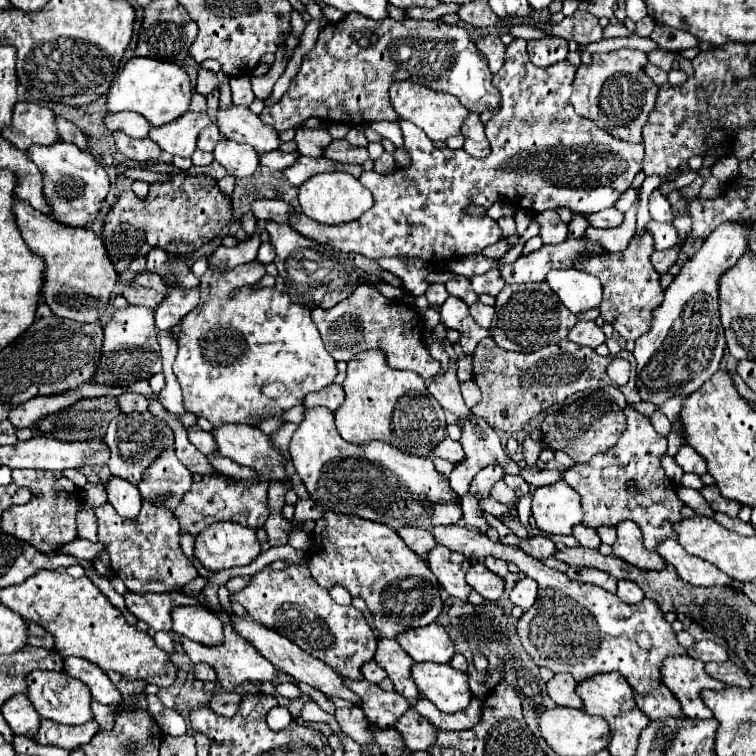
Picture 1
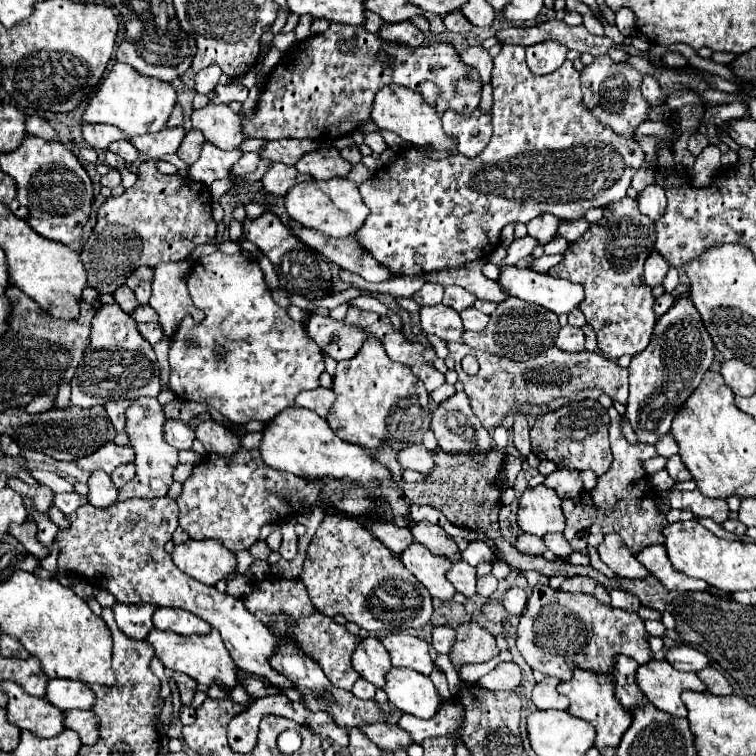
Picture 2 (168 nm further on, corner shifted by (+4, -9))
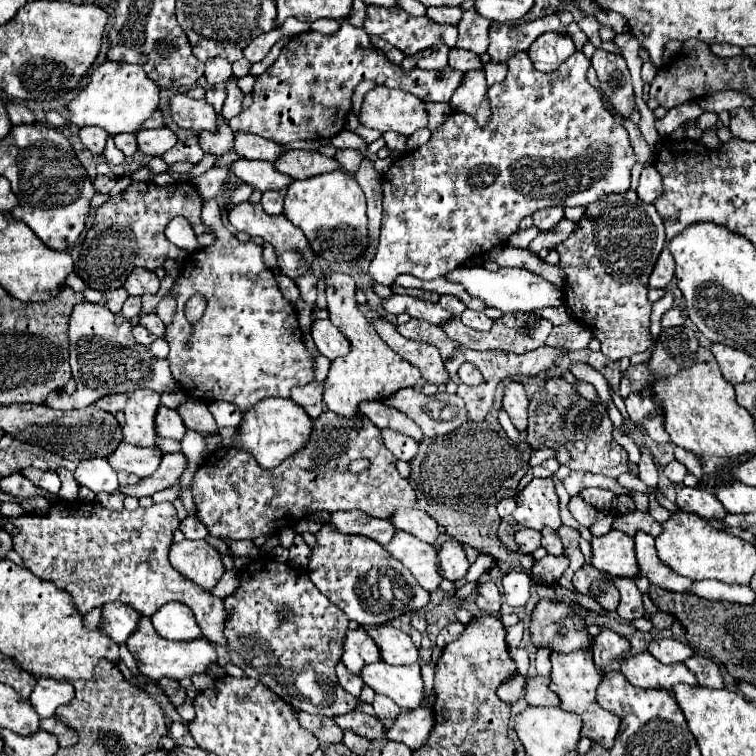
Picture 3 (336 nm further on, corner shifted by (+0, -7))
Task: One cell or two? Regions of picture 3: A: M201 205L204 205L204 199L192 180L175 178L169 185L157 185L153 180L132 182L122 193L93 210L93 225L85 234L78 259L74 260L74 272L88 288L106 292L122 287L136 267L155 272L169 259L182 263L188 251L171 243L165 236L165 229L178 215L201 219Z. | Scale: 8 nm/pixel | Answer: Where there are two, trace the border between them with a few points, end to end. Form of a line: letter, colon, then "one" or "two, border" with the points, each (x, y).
A: one

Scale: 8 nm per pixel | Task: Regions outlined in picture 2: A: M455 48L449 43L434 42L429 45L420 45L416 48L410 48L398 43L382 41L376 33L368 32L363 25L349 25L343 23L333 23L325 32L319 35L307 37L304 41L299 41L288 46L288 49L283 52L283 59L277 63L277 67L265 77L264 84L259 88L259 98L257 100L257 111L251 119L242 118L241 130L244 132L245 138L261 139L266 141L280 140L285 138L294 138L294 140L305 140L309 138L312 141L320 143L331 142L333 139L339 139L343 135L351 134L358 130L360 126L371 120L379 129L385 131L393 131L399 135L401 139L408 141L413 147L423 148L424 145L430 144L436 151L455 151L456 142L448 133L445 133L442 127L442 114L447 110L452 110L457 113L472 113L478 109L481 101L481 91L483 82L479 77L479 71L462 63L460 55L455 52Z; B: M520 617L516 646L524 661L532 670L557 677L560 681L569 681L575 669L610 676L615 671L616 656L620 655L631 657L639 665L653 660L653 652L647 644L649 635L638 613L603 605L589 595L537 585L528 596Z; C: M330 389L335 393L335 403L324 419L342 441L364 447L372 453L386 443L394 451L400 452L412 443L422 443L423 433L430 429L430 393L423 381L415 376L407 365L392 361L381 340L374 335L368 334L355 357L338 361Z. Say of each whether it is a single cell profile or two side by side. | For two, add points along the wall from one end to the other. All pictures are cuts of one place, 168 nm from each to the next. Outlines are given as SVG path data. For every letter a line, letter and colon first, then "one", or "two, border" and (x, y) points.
A: two, border (441, 114), (416, 91), (392, 83), (383, 86), (374, 95), (370, 109), (370, 119)
B: one
C: one

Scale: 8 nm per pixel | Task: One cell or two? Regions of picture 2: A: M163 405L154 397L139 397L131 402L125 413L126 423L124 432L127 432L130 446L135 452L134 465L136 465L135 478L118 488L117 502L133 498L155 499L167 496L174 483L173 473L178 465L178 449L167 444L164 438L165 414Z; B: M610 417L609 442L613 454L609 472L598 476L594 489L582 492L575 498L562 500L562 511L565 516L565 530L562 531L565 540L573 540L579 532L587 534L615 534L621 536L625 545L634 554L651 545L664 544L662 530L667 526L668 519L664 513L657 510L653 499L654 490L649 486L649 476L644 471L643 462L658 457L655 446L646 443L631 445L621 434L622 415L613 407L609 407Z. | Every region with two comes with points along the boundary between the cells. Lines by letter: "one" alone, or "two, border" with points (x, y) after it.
A: one
B: one

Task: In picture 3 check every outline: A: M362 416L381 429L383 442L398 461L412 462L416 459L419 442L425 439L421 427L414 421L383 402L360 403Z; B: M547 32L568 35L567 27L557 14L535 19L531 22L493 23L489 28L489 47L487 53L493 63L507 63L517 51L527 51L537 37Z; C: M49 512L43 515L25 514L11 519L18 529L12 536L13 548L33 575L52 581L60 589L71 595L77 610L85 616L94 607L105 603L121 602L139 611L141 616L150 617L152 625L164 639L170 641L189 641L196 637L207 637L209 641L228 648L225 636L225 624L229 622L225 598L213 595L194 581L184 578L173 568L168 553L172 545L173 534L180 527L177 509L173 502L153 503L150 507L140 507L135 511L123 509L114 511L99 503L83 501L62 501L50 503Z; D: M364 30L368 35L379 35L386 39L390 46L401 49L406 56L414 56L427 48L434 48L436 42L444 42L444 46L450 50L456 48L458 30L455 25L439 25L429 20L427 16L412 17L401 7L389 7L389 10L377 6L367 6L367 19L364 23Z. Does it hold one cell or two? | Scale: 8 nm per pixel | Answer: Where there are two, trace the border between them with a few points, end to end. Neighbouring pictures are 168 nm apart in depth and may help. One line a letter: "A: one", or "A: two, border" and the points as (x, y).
A: two, border (381, 430), (383, 428), (392, 428), (407, 434), (418, 442)
B: one
C: two, border (149, 616), (166, 602), (181, 602), (192, 612), (202, 635)
D: one

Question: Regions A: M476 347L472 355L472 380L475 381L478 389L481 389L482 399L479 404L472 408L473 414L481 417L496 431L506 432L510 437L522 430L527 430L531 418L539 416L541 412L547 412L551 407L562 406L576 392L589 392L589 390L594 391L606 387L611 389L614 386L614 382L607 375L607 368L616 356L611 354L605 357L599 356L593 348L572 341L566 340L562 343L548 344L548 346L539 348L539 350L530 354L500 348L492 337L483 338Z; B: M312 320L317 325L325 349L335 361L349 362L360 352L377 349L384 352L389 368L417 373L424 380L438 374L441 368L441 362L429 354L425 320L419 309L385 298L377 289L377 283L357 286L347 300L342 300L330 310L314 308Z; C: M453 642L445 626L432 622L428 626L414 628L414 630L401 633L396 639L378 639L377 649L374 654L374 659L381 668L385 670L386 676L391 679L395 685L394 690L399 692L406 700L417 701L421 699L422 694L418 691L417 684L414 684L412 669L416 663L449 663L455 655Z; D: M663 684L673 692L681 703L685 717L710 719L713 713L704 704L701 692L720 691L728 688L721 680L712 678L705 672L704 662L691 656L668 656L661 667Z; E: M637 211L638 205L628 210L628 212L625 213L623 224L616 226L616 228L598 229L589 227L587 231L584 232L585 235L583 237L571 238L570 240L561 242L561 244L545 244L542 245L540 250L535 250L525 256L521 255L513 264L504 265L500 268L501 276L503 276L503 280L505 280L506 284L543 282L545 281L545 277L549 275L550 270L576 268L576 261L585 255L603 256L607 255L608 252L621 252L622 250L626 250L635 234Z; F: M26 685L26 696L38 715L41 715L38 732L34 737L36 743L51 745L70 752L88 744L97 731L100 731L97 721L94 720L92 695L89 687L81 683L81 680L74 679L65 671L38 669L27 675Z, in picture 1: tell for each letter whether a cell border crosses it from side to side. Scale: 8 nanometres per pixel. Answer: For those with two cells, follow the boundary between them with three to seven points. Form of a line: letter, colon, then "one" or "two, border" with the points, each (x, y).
A: one
B: one
C: two, border (396, 639), (400, 647), (415, 663)
D: one
E: two, border (584, 236), (591, 240), (597, 240), (608, 251)
F: two, border (41, 719), (48, 718), (71, 725), (93, 719)

